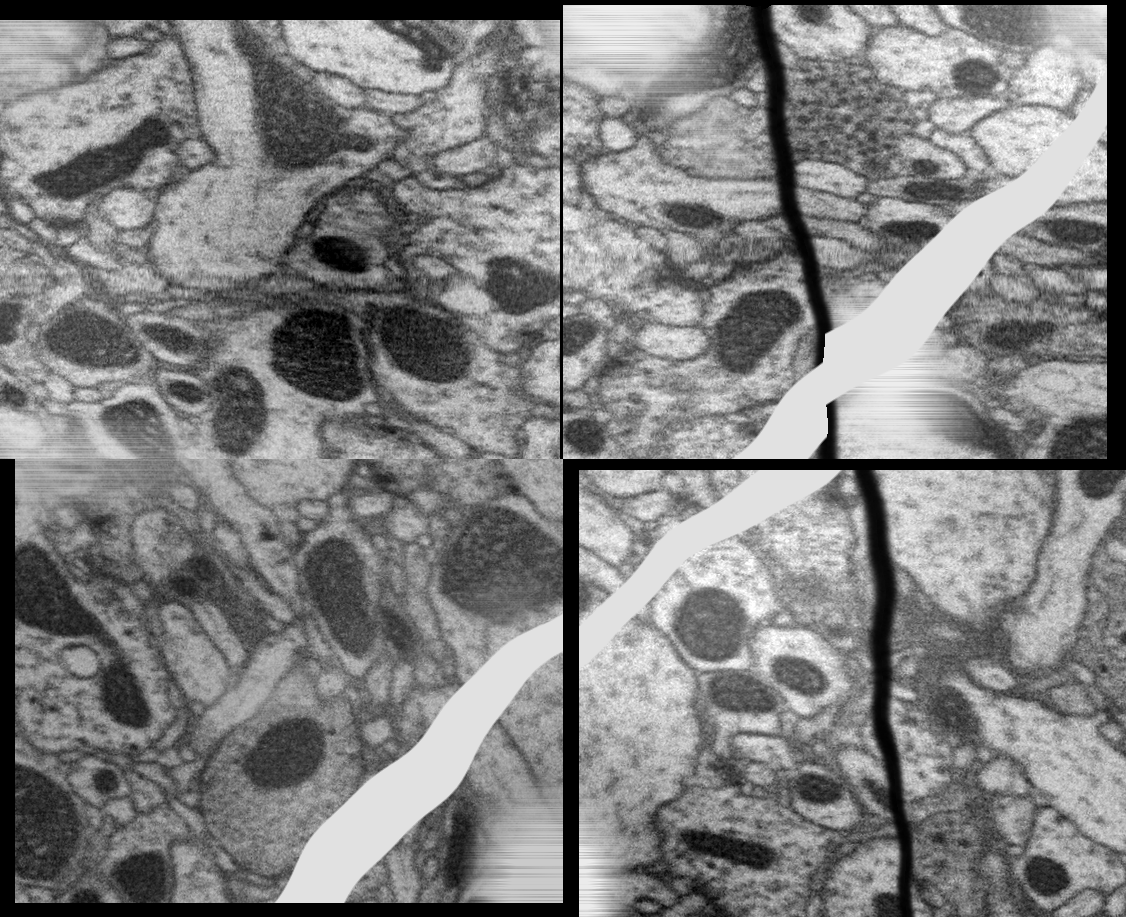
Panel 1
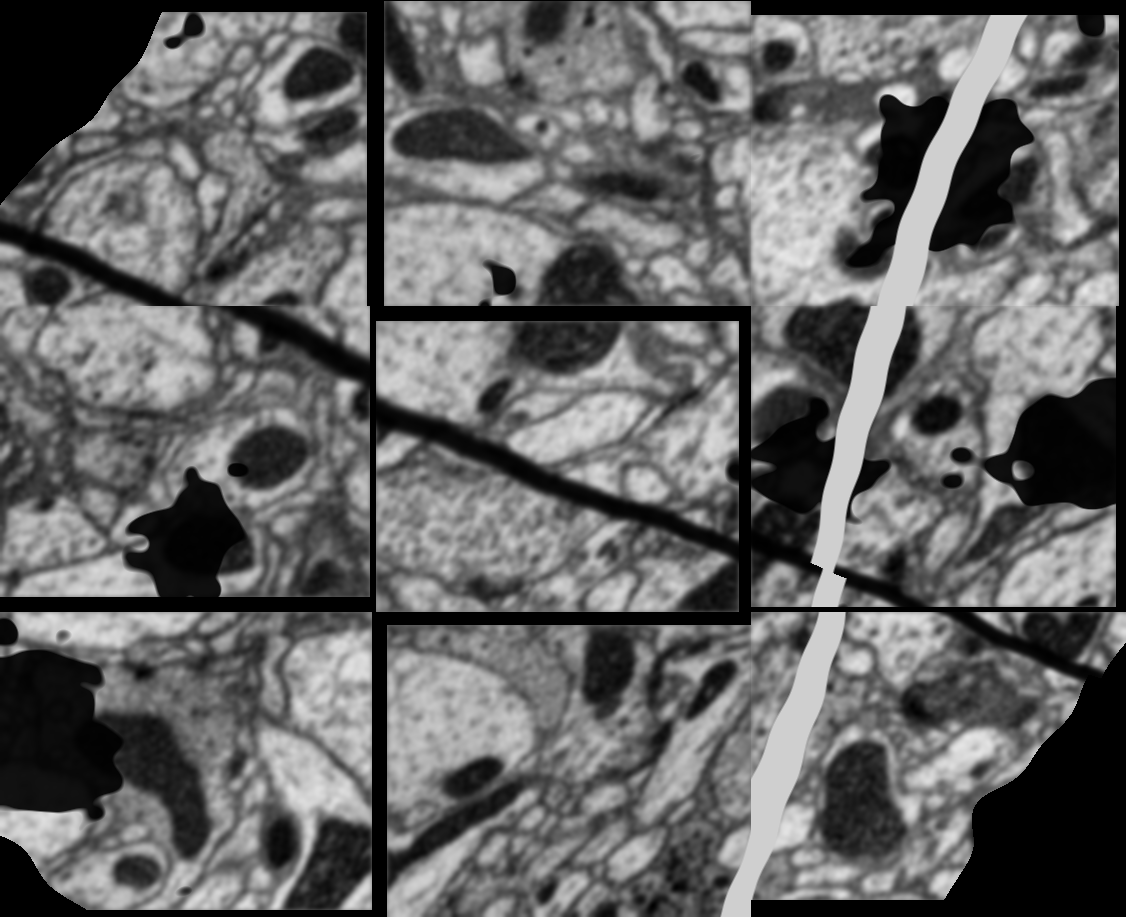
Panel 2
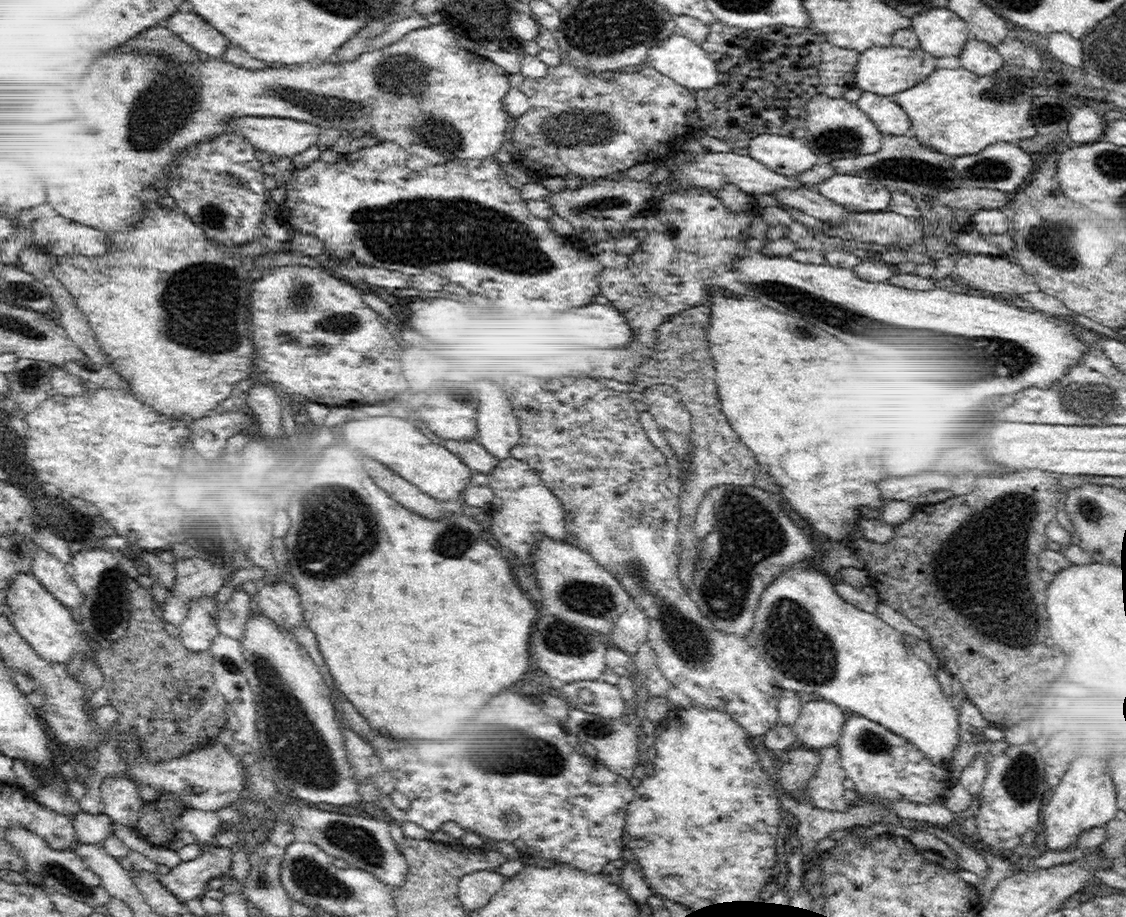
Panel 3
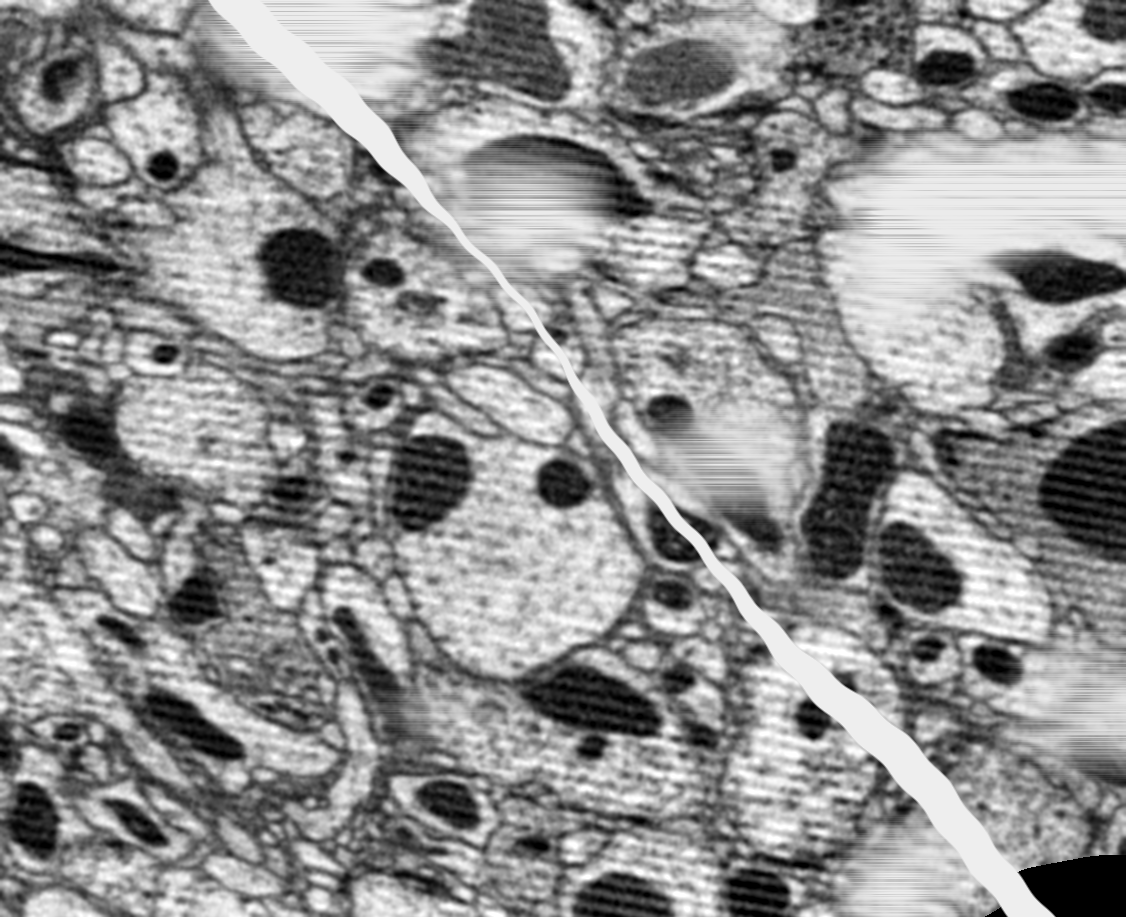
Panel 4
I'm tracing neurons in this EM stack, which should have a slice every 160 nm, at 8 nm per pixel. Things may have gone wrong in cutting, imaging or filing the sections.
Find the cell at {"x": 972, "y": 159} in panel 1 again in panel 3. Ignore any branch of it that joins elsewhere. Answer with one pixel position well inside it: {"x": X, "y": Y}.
{"x": 891, "y": 121}

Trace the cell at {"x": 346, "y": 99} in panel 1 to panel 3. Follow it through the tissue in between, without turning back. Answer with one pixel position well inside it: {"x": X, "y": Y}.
{"x": 194, "y": 30}

